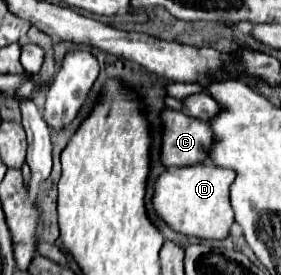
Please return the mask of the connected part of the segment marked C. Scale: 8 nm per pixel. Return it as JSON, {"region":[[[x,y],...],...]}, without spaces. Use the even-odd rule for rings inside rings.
{"region":[[[168,109],[162,113],[162,163],[166,167],[188,167],[204,163],[214,143],[214,133],[206,121],[194,119],[184,111]]]}

